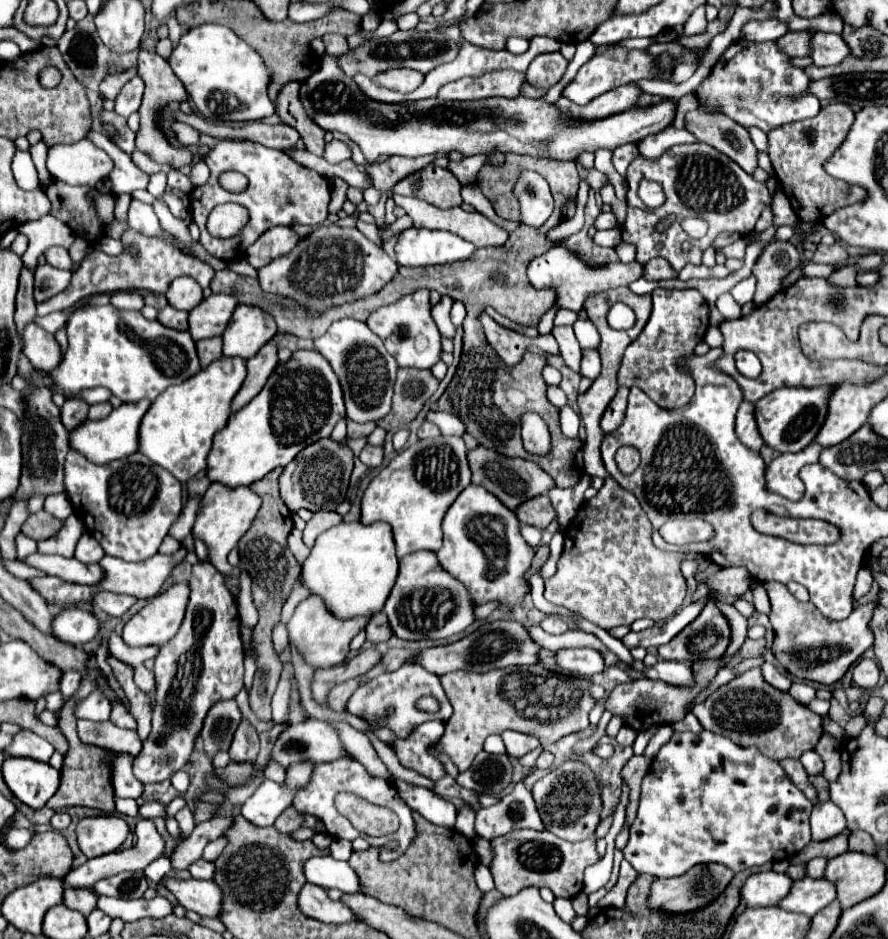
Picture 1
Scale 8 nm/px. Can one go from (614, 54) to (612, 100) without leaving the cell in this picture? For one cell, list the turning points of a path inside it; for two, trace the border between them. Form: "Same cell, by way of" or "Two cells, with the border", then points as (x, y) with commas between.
Two cells, with the border (562, 96), (575, 103), (575, 105), (583, 106), (592, 102), (599, 95), (607, 93), (607, 91), (612, 91), (630, 82), (638, 82)

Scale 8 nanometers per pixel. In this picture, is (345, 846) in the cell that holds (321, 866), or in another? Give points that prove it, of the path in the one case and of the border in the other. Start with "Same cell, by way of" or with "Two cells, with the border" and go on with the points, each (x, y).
Two cells, with the border (330, 855), (334, 859), (337, 859), (338, 861), (349, 862)

